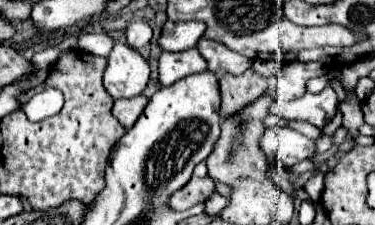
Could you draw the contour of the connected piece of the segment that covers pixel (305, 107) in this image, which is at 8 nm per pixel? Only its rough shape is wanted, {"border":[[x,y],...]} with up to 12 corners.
{"border":[[333,87],[282,105],[285,120],[323,129],[337,111]]}

